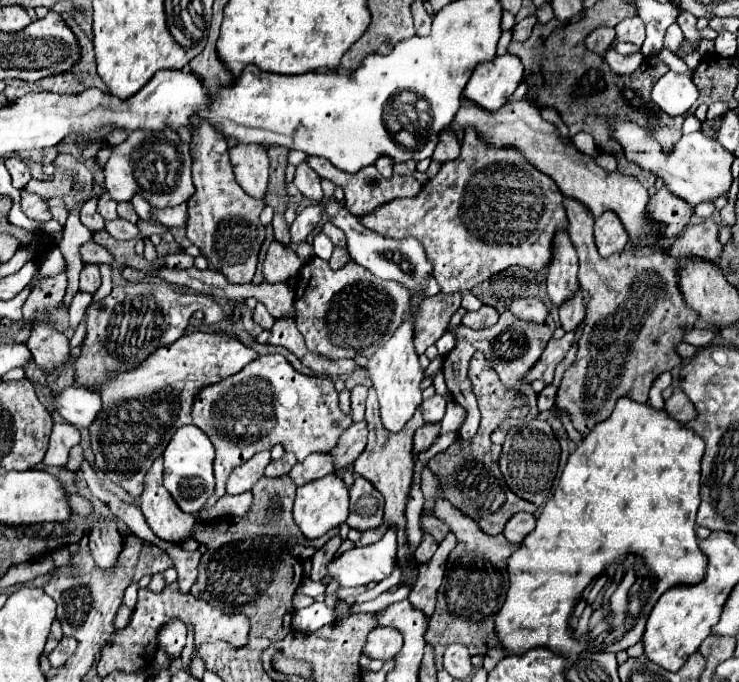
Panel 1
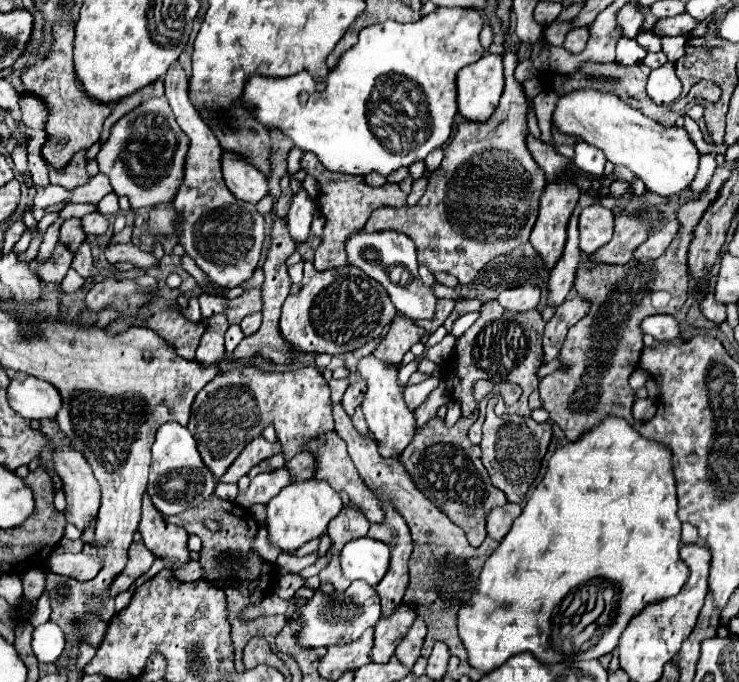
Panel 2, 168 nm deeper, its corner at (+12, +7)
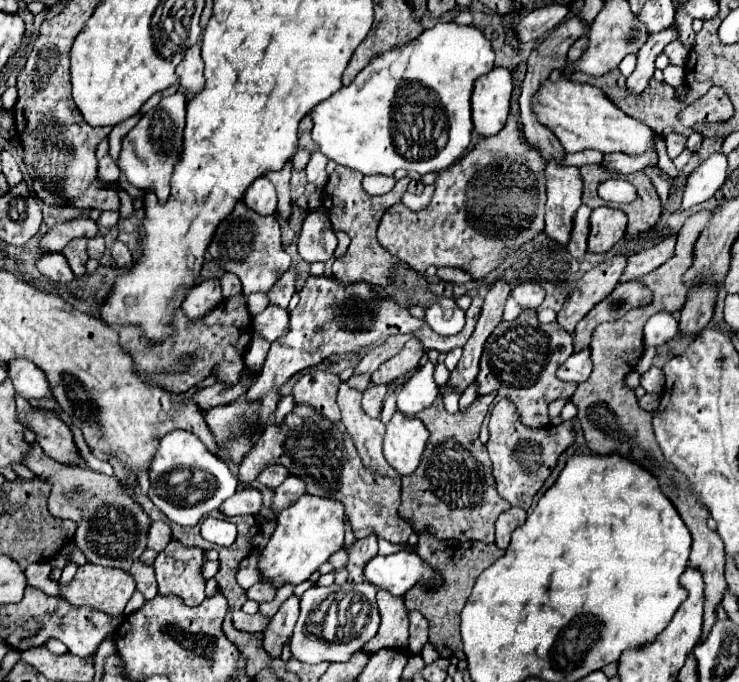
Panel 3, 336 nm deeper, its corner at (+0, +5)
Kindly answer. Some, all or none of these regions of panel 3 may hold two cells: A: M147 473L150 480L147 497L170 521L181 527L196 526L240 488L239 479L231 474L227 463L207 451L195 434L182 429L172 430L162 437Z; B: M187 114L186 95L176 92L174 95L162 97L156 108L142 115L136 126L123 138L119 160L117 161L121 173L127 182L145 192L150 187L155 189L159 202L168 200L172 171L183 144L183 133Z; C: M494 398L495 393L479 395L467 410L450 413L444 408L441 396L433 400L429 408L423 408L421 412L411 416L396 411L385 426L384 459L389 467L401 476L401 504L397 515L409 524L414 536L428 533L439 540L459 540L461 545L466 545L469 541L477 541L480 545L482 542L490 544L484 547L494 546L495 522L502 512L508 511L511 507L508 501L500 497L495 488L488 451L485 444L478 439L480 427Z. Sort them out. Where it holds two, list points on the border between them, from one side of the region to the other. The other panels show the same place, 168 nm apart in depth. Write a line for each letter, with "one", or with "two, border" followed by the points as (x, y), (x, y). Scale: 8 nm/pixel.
A: one
B: one
C: two, border (409, 417), (417, 418), (426, 428), (428, 436), (416, 471), (411, 475), (401, 477)

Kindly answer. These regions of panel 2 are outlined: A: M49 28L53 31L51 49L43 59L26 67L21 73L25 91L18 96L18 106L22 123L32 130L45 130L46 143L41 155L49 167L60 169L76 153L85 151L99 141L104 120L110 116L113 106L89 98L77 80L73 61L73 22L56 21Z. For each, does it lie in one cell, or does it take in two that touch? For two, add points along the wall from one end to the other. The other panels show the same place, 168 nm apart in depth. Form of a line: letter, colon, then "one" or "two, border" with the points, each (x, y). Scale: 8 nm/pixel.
A: two, border (25, 91), (41, 97), (48, 108), (45, 129)

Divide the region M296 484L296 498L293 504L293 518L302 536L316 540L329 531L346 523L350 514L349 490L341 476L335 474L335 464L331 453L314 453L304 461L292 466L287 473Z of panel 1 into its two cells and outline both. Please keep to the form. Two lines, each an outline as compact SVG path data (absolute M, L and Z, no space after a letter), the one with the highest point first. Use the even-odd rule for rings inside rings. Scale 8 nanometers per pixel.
M314 453L304 461L292 466L287 473L288 477L296 484L297 488L322 477L335 474L335 464L331 453Z
M331 474L321 479L309 481L296 489L293 504L293 518L302 536L308 540L316 540L329 531L346 523L350 514L349 490L341 476Z

